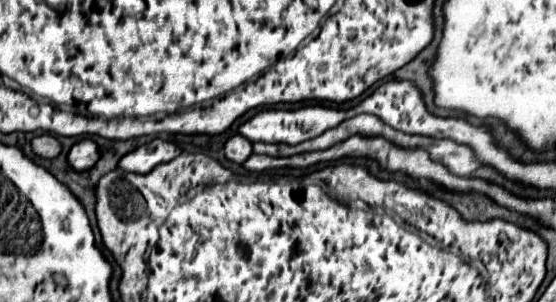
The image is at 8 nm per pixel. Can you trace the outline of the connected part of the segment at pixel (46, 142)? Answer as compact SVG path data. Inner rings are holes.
M47 133L35 137L31 145L33 145L33 151L45 159L55 159L61 153L61 143L53 135L47 135Z

